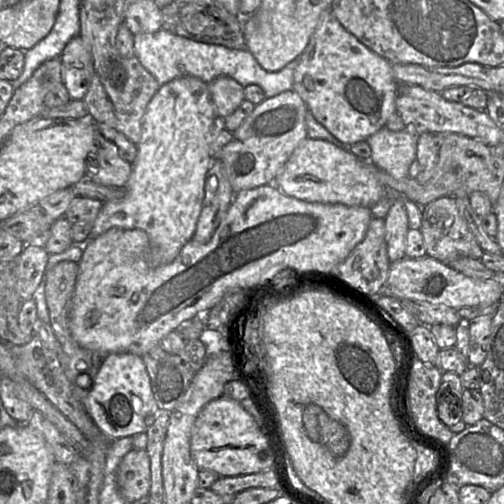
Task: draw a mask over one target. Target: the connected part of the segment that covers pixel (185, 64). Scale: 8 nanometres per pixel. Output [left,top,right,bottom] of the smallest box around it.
[133,28,299,98]

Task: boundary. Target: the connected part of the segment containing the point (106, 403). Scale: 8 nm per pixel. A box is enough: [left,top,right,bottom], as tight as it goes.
[81,353,160,440]

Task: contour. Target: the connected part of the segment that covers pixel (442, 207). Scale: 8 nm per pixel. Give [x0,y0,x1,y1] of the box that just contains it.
[419,196,484,263]

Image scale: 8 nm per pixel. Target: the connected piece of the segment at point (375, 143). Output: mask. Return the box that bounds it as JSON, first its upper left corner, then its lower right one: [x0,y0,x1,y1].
[365,126,418,179]

